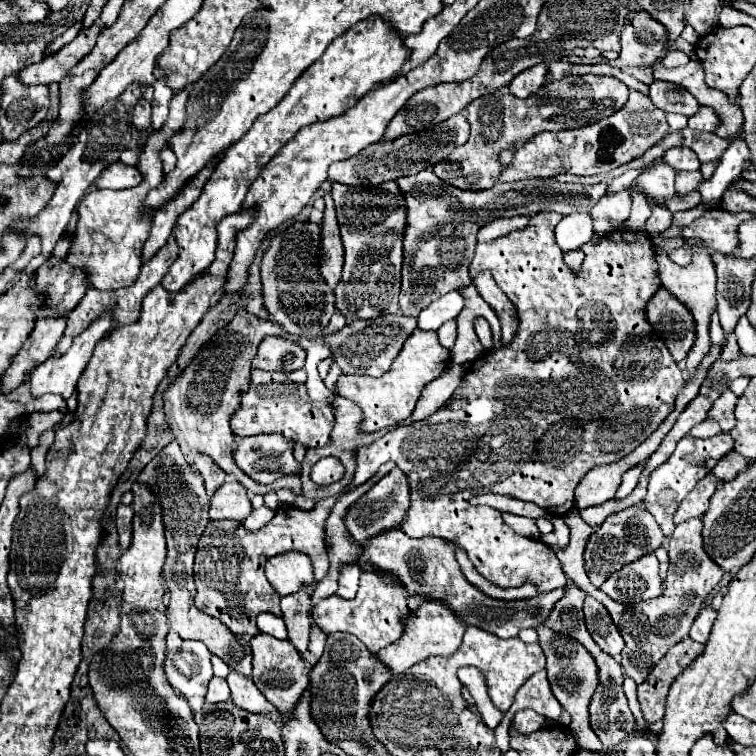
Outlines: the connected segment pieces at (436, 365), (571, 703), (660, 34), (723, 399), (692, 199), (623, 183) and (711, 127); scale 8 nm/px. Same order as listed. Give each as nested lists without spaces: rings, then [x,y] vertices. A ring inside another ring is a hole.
[[[417,329],[405,341],[403,351],[395,359],[395,363],[391,365],[389,373],[385,373],[379,379],[341,375],[339,377],[339,395],[355,401],[363,409],[363,421],[361,421],[363,431],[379,431],[383,427],[391,427],[391,425],[401,423],[403,419],[407,419],[413,413],[423,385],[429,383],[431,379],[439,377],[443,373],[443,369],[449,366],[450,358],[450,351],[439,343],[435,331],[419,331]]]
[[[545,625],[537,627],[539,633],[539,645],[547,657],[547,679],[551,683],[553,695],[557,697],[557,701],[563,705],[563,713],[561,714],[557,724],[568,727],[575,735],[575,741],[581,749],[585,751],[601,751],[603,745],[599,741],[599,737],[593,733],[591,725],[589,725],[589,701],[599,685],[599,675],[597,675],[597,665],[595,659],[591,657],[591,653],[579,645],[579,641],[573,641],[571,637],[567,637],[565,633],[555,633],[553,629],[547,629]],[[563,655],[571,655],[571,657],[563,657]],[[568,712],[571,713],[571,717]]]
[[[639,11],[621,33],[621,53],[613,65],[653,65],[663,59],[667,49],[669,37],[663,25],[659,25],[659,21],[655,21],[649,13]]]
[[[727,389],[714,401],[706,418],[719,423],[722,432],[731,431],[736,425],[734,410],[737,400],[738,397],[730,389]]]
[[[698,190],[692,191],[684,196],[675,193],[668,201],[669,210],[672,213],[687,211],[695,208],[701,202],[701,195]]]
[[[635,169],[635,171],[627,171],[627,173],[623,173],[621,177],[615,177],[613,181],[611,181],[611,185],[607,187],[607,193],[619,193],[619,191],[623,191],[631,181],[635,181],[635,177],[637,175],[641,175],[645,169]]]
[[[699,107],[699,111],[688,119],[688,127],[697,131],[715,131],[719,127],[719,118],[710,107]]]

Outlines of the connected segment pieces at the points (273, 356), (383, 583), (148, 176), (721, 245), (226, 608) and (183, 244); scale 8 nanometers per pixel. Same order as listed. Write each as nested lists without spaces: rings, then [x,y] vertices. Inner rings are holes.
[[[277,335],[265,337],[259,345],[257,357],[253,359],[253,367],[265,369],[265,371],[289,373],[289,379],[295,383],[305,383],[307,379],[305,369],[301,369],[303,363],[305,363],[305,349],[295,339],[277,337]]]
[[[363,573],[361,585],[357,591],[357,599],[345,601],[337,595],[323,599],[317,607],[313,607],[313,619],[325,633],[345,631],[359,637],[371,653],[377,653],[383,649],[389,641],[397,641],[403,633],[403,621],[409,617],[411,611],[415,611],[425,599],[415,595],[407,595],[403,585],[391,577],[381,573]]]
[[[189,87],[181,93],[173,95],[169,117],[163,125],[163,129],[153,131],[143,147],[141,159],[139,159],[139,171],[143,173],[143,181],[135,189],[125,191],[109,191],[109,189],[91,189],[81,205],[79,205],[79,223],[75,231],[75,241],[71,245],[71,251],[67,255],[67,263],[75,269],[81,269],[87,275],[87,285],[101,291],[117,291],[139,275],[141,269],[141,249],[147,241],[149,229],[151,229],[151,215],[141,215],[143,199],[147,197],[147,191],[155,185],[161,185],[163,171],[161,171],[161,157],[159,151],[169,145],[169,137],[175,135],[185,121],[185,105],[189,99]]]
[[[709,209],[689,227],[681,229],[683,239],[701,239],[707,247],[725,255],[732,255],[737,243],[737,225],[741,225],[751,215],[729,213],[721,209]]]
[[[337,497],[321,499],[313,511],[297,511],[295,507],[283,505],[277,509],[277,515],[261,529],[247,531],[237,521],[209,521],[197,547],[195,555],[195,605],[207,615],[225,623],[235,635],[257,635],[255,615],[249,613],[269,611],[281,615],[279,595],[271,589],[271,583],[263,577],[265,561],[271,555],[283,551],[297,550],[307,554],[313,565],[314,577],[321,581],[328,573],[330,562],[325,538],[325,521],[337,503]],[[243,571],[243,581],[237,573]]]
[[[379,17],[359,21],[347,33],[337,37],[323,53],[323,57],[315,61],[315,65],[311,65],[311,69],[307,69],[307,73],[303,73],[299,81],[295,81],[291,93],[287,93],[287,97],[283,97],[283,101],[275,109],[271,109],[271,113],[257,117],[255,125],[251,125],[243,141],[227,149],[223,159],[213,169],[209,183],[203,187],[201,197],[185,213],[179,215],[177,225],[171,233],[177,241],[179,255],[177,261],[169,267],[169,273],[165,275],[161,285],[169,293],[179,293],[189,281],[193,281],[203,273],[203,269],[211,265],[217,247],[217,223],[223,217],[241,211],[241,203],[251,183],[279,153],[279,149],[297,135],[301,127],[343,115],[347,109],[355,107],[355,103],[375,85],[399,73],[407,57],[409,51],[403,45],[403,39]]]

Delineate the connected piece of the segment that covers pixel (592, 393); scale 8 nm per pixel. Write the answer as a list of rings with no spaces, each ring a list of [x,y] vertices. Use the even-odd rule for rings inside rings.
[[[550,211],[550,213],[539,213],[535,217],[531,217],[529,225],[523,229],[515,229],[505,237],[499,237],[491,243],[479,243],[469,275],[471,279],[475,279],[477,273],[483,273],[485,269],[493,275],[495,283],[499,285],[499,289],[511,299],[511,303],[517,309],[517,317],[519,317],[519,329],[513,337],[513,341],[509,345],[501,345],[499,349],[487,351],[483,357],[479,357],[479,361],[475,361],[475,369],[469,369],[465,373],[463,385],[455,391],[453,399],[449,399],[447,405],[443,405],[437,413],[433,413],[431,417],[411,423],[407,427],[397,427],[389,433],[385,433],[379,441],[375,441],[373,445],[363,445],[357,449],[355,457],[357,457],[357,467],[355,467],[354,477],[349,489],[359,487],[367,481],[367,477],[373,477],[377,473],[377,469],[387,461],[395,461],[403,473],[409,477],[409,485],[411,485],[411,507],[407,511],[407,519],[405,519],[405,533],[409,537],[423,537],[423,535],[433,535],[445,541],[451,541],[456,546],[462,547],[467,551],[470,561],[487,581],[491,581],[497,587],[519,587],[525,583],[533,583],[537,587],[539,593],[547,593],[559,587],[567,587],[567,577],[561,569],[561,563],[557,559],[557,555],[553,553],[553,549],[549,549],[545,543],[537,541],[537,539],[529,539],[523,537],[519,533],[515,533],[509,525],[503,523],[501,513],[491,509],[491,507],[473,507],[470,503],[470,498],[477,493],[501,493],[501,495],[513,495],[519,497],[523,501],[531,501],[535,505],[539,505],[541,509],[547,509],[547,513],[551,515],[567,515],[573,509],[573,491],[579,485],[579,481],[585,477],[585,473],[589,469],[593,469],[595,465],[607,465],[607,463],[615,463],[619,459],[623,459],[625,455],[629,455],[641,441],[645,441],[661,423],[663,419],[673,411],[675,407],[675,397],[683,385],[683,371],[677,367],[675,359],[671,357],[669,349],[663,345],[663,341],[653,333],[649,321],[647,321],[647,303],[649,299],[657,293],[657,289],[661,287],[659,281],[659,265],[655,261],[657,253],[653,249],[653,241],[649,237],[647,231],[627,231],[627,229],[617,229],[615,233],[603,235],[599,237],[599,241],[589,241],[587,245],[582,245],[581,249],[585,255],[585,263],[581,265],[579,271],[571,271],[565,261],[563,261],[563,253],[561,249],[555,245],[555,227],[563,219],[563,215]],[[371,461],[377,461],[379,467],[369,465]]]

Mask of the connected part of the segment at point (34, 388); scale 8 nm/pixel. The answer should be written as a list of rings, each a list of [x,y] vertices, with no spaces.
[[[99,317],[97,321],[93,321],[93,325],[89,325],[79,337],[75,337],[73,345],[67,349],[67,353],[59,359],[47,359],[43,365],[39,365],[33,375],[31,375],[31,395],[33,397],[41,397],[45,393],[55,393],[55,395],[61,395],[63,399],[69,399],[73,393],[75,393],[75,387],[77,387],[77,379],[81,377],[81,373],[85,371],[89,359],[91,359],[91,353],[95,349],[95,345],[105,337],[105,333],[111,331],[111,317]]]

